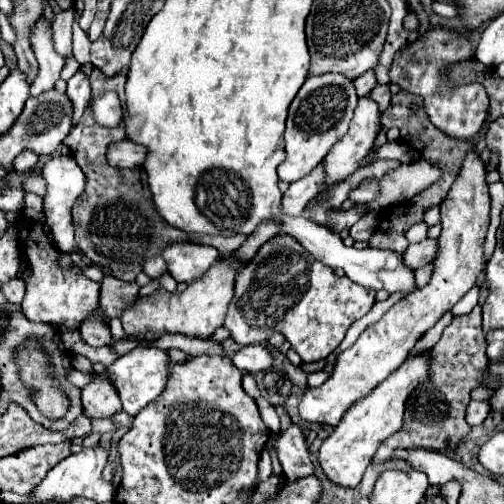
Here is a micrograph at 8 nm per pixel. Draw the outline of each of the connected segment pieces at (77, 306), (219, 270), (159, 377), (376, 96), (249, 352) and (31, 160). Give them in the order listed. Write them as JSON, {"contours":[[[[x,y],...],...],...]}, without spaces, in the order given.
{"contours":[[[[20,217],[16,219],[18,229],[18,241],[20,241],[20,253],[22,259],[28,261],[30,277],[26,279],[26,297],[22,301],[22,313],[28,317],[28,321],[34,323],[48,323],[54,327],[66,327],[66,329],[78,329],[86,319],[98,317],[102,323],[108,325],[110,319],[104,319],[100,315],[100,283],[86,279],[76,265],[62,267],[58,257],[60,251],[52,239],[50,227],[46,225],[46,219],[28,219]]],[[[224,257],[222,261],[214,263],[208,273],[204,273],[200,279],[192,281],[184,293],[168,293],[164,289],[158,289],[154,295],[140,297],[136,299],[122,315],[122,325],[126,333],[132,335],[146,335],[146,333],[180,333],[186,337],[200,337],[206,339],[214,333],[214,329],[222,327],[228,303],[232,301],[232,287],[234,287],[234,277],[238,269],[234,263]]],[[[134,347],[126,355],[118,357],[112,365],[108,365],[100,375],[104,375],[104,379],[112,379],[112,387],[116,387],[124,411],[128,415],[136,415],[142,407],[146,407],[162,393],[168,381],[168,365],[170,365],[170,359],[166,351],[156,347]]],[[[376,85],[376,87],[372,89],[370,97],[378,103],[380,113],[384,113],[384,111],[386,111],[386,107],[390,105],[390,89],[388,89],[388,85]]],[[[246,345],[234,355],[234,365],[248,373],[268,371],[272,369],[272,355],[266,345]]],[[[22,151],[18,157],[16,157],[16,163],[14,163],[14,171],[18,171],[20,175],[22,173],[28,173],[30,169],[34,169],[38,163],[38,155],[32,155],[32,151]]]]}

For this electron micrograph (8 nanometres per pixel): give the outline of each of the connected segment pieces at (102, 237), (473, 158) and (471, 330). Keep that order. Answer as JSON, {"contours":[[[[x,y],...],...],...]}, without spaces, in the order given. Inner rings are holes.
{"contours":[[[[84,111],[80,122],[68,133],[63,144],[86,175],[86,189],[72,207],[72,221],[76,229],[76,243],[82,253],[98,267],[110,269],[110,273],[122,281],[134,281],[146,259],[160,253],[170,243],[190,241],[188,233],[168,227],[158,219],[152,195],[146,183],[142,167],[116,169],[106,161],[108,143],[126,139],[124,125],[114,129],[102,127],[94,121],[92,111]]],[[[470,151],[446,199],[440,203],[442,233],[438,237],[438,251],[436,259],[432,261],[434,271],[428,285],[408,293],[402,301],[392,305],[380,321],[368,325],[356,339],[356,343],[338,355],[332,375],[320,387],[306,389],[298,403],[298,415],[304,421],[336,427],[348,407],[366,397],[378,383],[382,383],[392,371],[396,371],[406,361],[414,343],[474,287],[478,275],[484,271],[482,247],[490,225],[490,195],[484,177],[486,167],[480,161],[480,155],[476,151]]],[[[476,305],[468,315],[452,319],[452,323],[444,329],[440,341],[430,349],[430,357],[430,379],[420,383],[416,391],[412,391],[406,403],[402,429],[380,445],[380,449],[374,455],[374,463],[382,463],[388,457],[392,457],[392,451],[396,447],[434,451],[444,447],[454,449],[472,429],[464,421],[464,411],[470,403],[470,391],[478,387],[478,379],[482,371],[488,367],[480,305]]]]}

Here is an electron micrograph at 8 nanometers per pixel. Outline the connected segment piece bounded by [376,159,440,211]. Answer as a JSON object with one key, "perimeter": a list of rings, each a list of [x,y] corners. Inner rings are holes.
{"perimeter":[[[418,159],[412,165],[400,165],[398,169],[386,173],[380,179],[380,195],[376,197],[376,211],[406,203],[418,191],[430,187],[440,177],[440,167],[428,163],[426,159]]]}

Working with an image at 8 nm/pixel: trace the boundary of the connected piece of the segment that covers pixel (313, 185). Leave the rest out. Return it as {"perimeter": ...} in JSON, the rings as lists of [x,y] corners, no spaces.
{"perimeter":[[[318,165],[310,175],[290,183],[288,191],[282,195],[282,215],[298,217],[304,213],[306,205],[318,195],[324,181],[324,167]]]}

